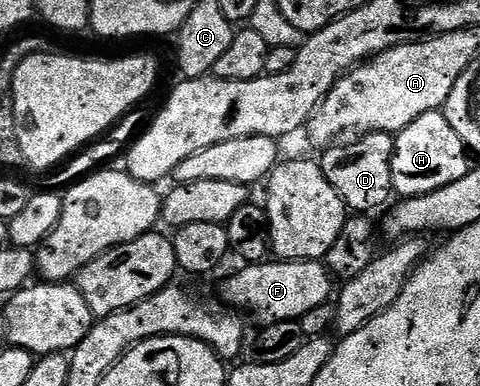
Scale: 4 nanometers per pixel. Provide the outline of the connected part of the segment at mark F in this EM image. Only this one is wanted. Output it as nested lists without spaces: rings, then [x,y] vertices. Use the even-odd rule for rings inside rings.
[[[265,259],[240,268],[244,269],[225,279],[223,300],[231,303],[237,310],[249,309],[260,320],[261,326],[273,325],[279,321],[299,321],[306,315],[306,311],[314,311],[314,307],[329,304],[334,297],[334,277],[323,260]]]

